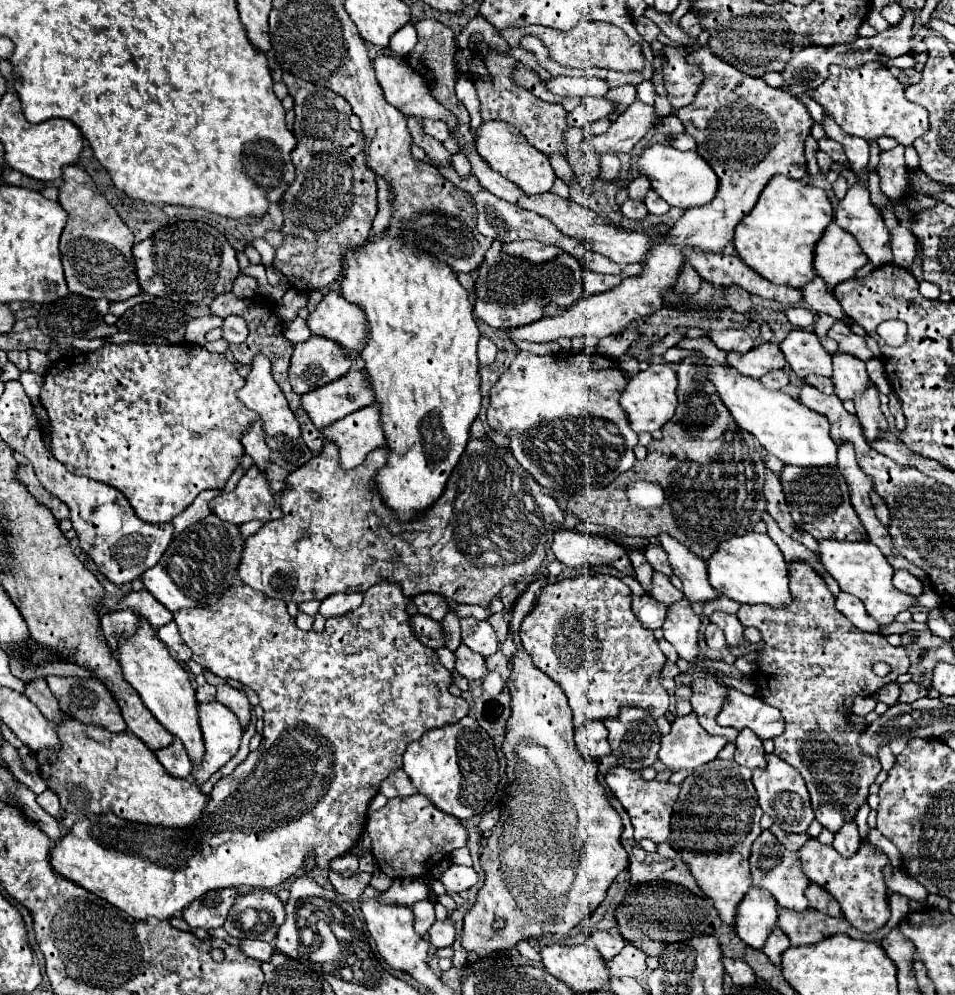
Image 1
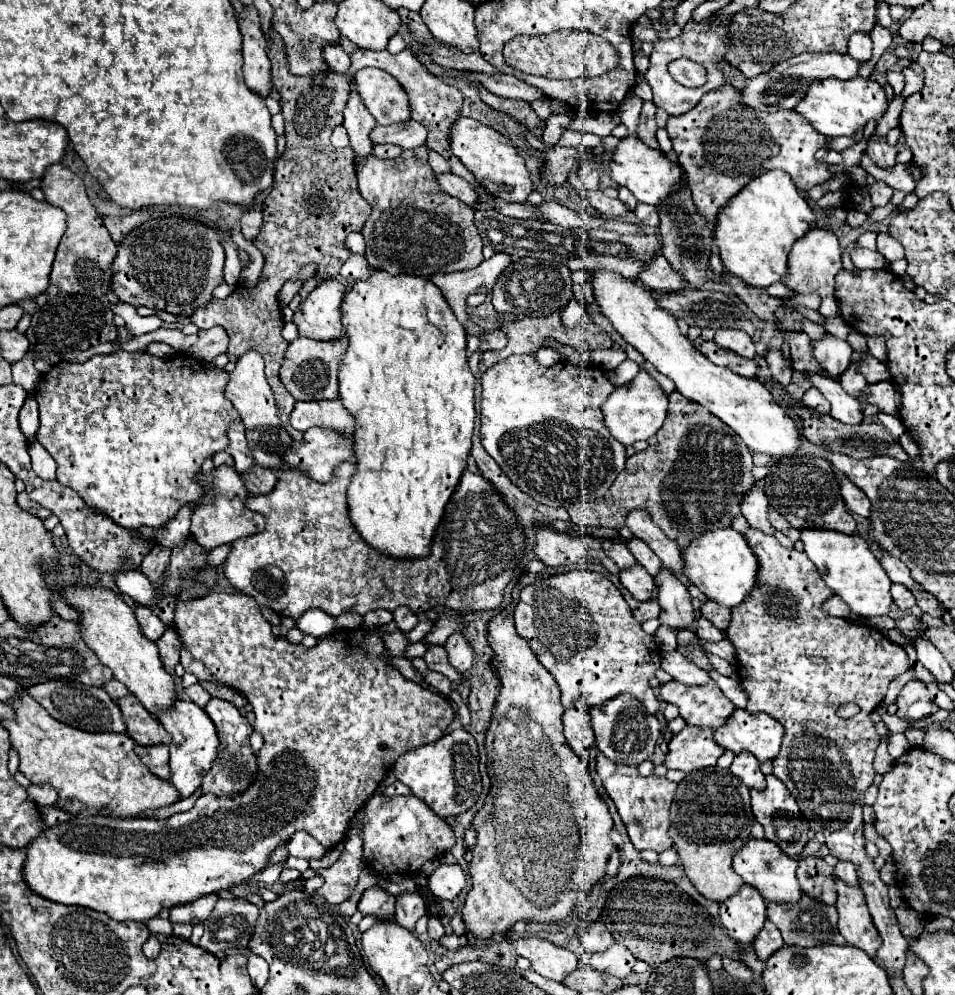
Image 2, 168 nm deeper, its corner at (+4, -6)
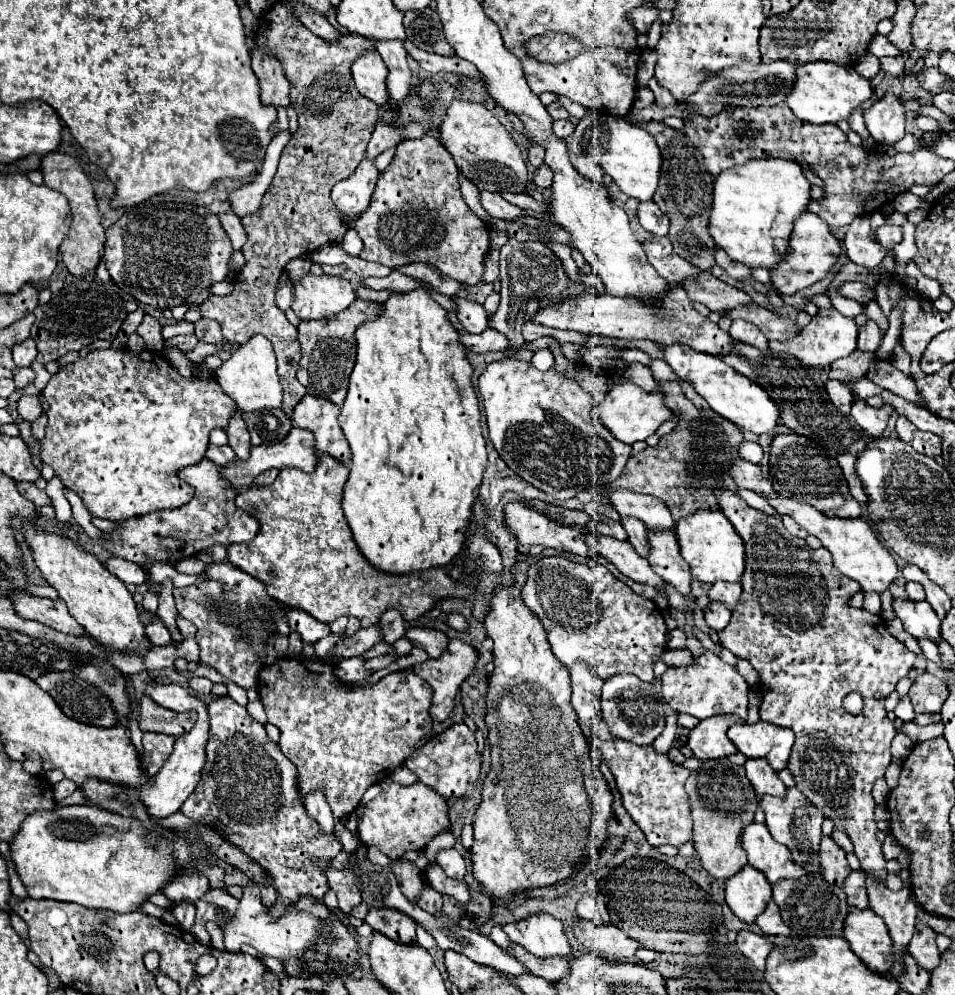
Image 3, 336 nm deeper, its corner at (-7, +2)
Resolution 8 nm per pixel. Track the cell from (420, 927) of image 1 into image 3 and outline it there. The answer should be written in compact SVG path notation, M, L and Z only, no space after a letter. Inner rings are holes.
M395 859L391 861L391 871L395 873L399 885L401 885L401 891L403 895L409 899L409 901L417 901L421 889L423 889L423 875L421 875L421 869L417 869L413 863L405 861L405 859Z

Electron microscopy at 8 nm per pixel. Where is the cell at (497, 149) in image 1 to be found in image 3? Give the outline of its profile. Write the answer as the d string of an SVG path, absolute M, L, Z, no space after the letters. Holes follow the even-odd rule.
M453 99L445 111L445 119L439 125L439 141L455 159L459 173L473 181L479 191L491 193L523 193L527 185L527 165L519 147L505 131L505 127L493 117L489 109L479 103Z

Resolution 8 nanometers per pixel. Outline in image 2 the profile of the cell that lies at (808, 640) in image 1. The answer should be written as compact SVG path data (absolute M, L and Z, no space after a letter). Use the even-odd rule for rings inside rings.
M750 529L744 537L760 561L760 577L756 589L748 595L748 601L732 609L732 621L726 631L726 637L736 647L736 657L740 665L738 677L748 693L746 709L750 713L764 711L784 725L784 741L780 753L776 755L776 759L772 759L774 775L786 783L792 797L798 801L800 811L804 813L810 829L820 831L824 835L830 855L834 855L836 859L852 861L858 867L860 887L864 889L870 915L882 937L882 947L876 953L876 961L890 973L902 973L908 953L908 941L900 933L894 909L888 903L888 885L880 879L872 859L866 857L862 835L862 805L864 791L872 785L872 779L876 775L872 761L876 745L880 741L880 735L876 733L874 723L868 715L882 703L890 681L910 669L908 655L900 645L892 643L878 629L866 623L854 623L848 619L826 615L820 605L832 595L832 591L824 585L816 565L806 557L806 553L786 549L778 543L776 537L764 535L756 529ZM844 703L860 705L860 715L842 719L836 711Z

